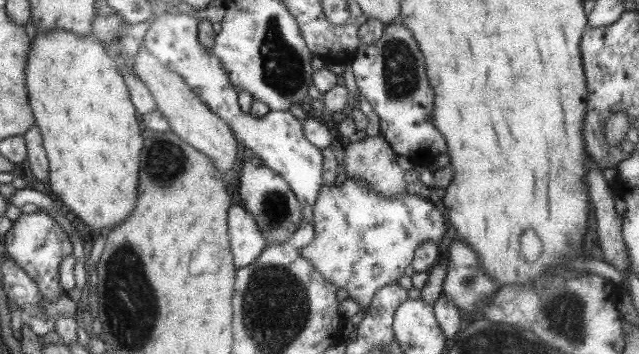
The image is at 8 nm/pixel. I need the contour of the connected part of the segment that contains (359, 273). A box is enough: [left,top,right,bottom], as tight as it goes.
[299,178,447,313]

